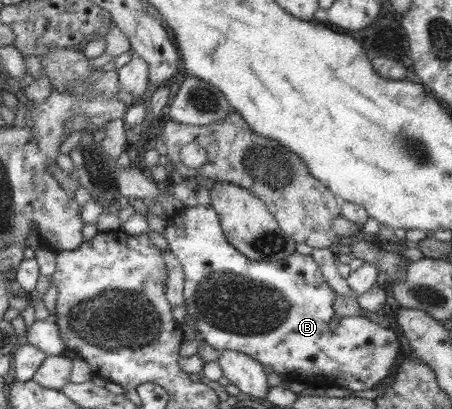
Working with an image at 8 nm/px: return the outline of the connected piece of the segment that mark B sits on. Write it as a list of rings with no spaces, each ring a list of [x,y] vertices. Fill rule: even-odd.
[[[209,205],[184,207],[167,219],[162,232],[169,252],[177,259],[183,271],[182,295],[185,310],[195,319],[195,327],[203,341],[217,351],[241,352],[273,368],[276,374],[285,374],[312,387],[341,387],[351,391],[373,389],[383,381],[397,355],[399,341],[395,331],[362,317],[347,317],[338,320],[334,329],[329,328],[333,319],[334,292],[324,281],[321,271],[310,255],[291,253],[280,261],[252,261],[240,255],[225,240],[217,212]]]

